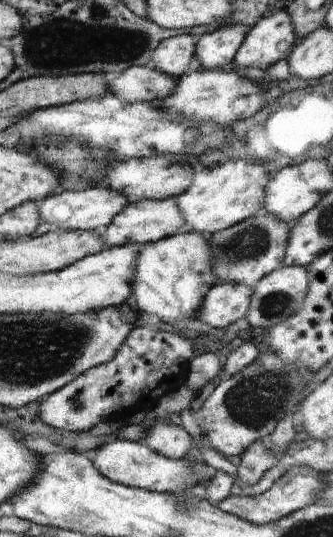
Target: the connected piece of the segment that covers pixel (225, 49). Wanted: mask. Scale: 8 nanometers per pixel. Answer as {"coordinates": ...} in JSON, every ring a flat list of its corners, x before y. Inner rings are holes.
{"coordinates":[[236,23,203,34,195,47,200,69,220,70,226,63,231,63,248,32,248,26]]}

